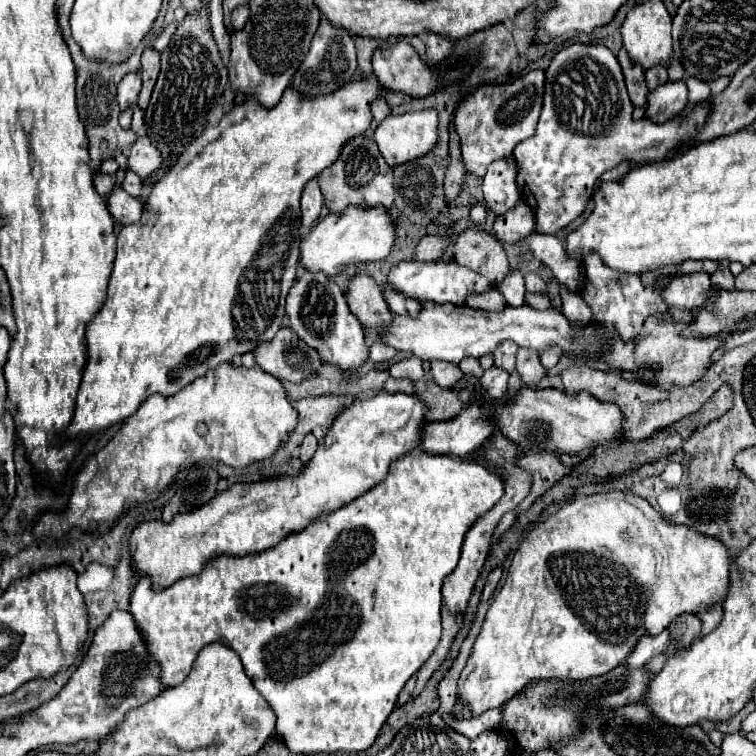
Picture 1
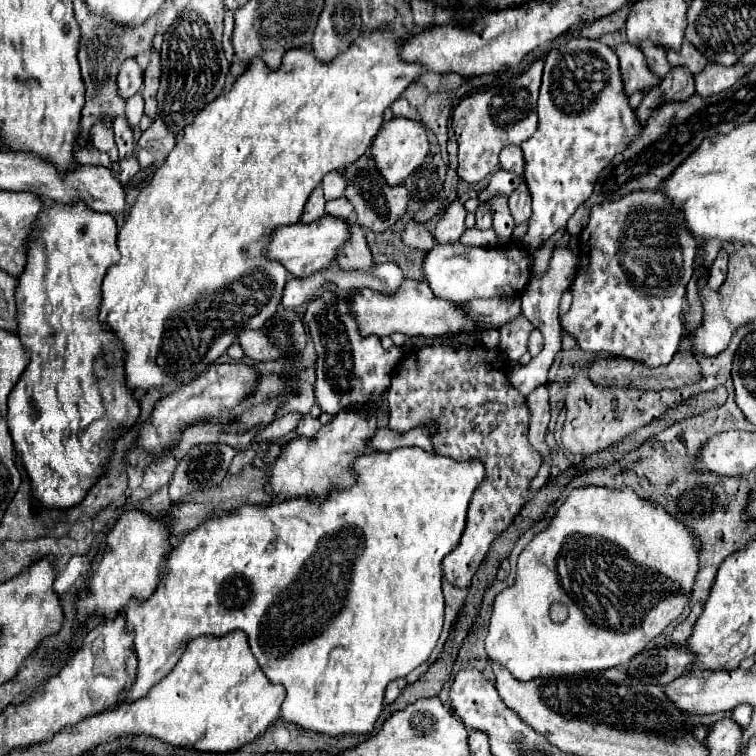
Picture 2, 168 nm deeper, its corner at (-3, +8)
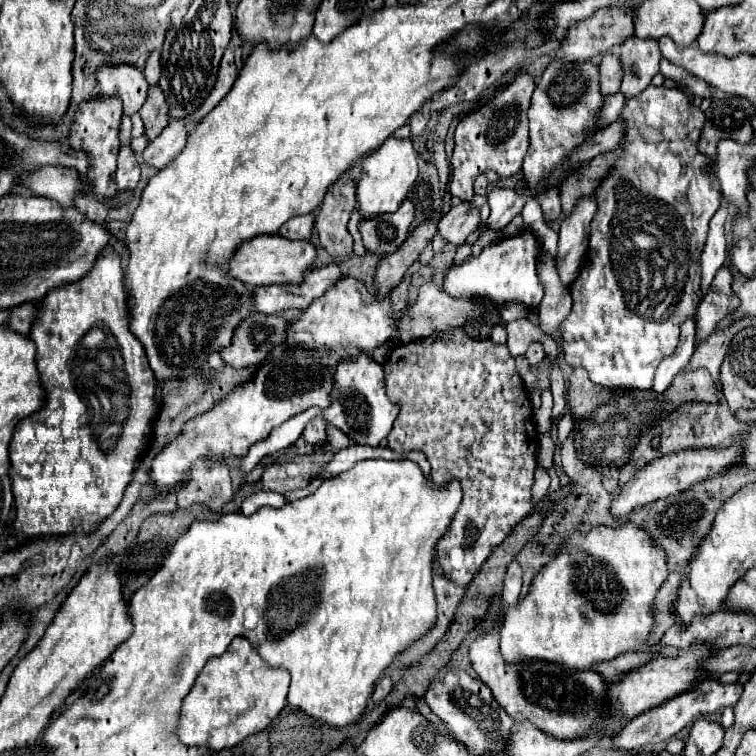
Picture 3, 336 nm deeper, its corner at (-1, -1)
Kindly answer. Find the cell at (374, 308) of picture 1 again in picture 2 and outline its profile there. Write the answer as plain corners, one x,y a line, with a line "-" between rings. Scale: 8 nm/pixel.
351,218
351,240
345,244
341,254
337,256
337,264
341,270
357,270
357,272
371,272
375,262
371,256
371,250
365,242
361,226

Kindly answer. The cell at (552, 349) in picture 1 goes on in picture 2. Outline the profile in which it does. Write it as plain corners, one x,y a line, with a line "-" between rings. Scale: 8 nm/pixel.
645,190
645,192
633,192
627,194
625,198
617,200
617,202
603,202
593,206
591,210
591,220
589,224
583,228
581,232
581,250
585,250
585,260
581,260
579,254
579,270
577,276
571,284
571,294
573,294
573,304
569,308
567,314
561,316
561,328
569,334
573,334
577,338
577,344
585,350
585,352
607,352
611,356
621,356
621,358
631,358
631,360
639,360
647,366
661,366
661,364
669,364
673,354
677,352
681,334
683,334
683,324
681,324
681,310
683,310
683,296
685,296
685,288
687,282
693,276
693,260
695,260
695,246
697,240
689,234
689,230
685,228
677,208
673,208
673,204
669,200
665,200
665,196
661,192
653,192
653,190

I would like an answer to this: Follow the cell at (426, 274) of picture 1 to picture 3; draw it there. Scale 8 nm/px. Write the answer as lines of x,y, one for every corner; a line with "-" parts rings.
521,231
521,235
515,237
505,237
503,241
489,245
487,249
481,251
479,257
469,257
463,265
453,265
443,281
443,291
447,291
451,297
457,299
469,299
469,297
485,297
495,305
503,305
507,301
521,301
523,305
527,305
529,309
537,309
541,299
543,299
543,283
537,277
537,261
541,255
541,243
539,239
531,233
531,231

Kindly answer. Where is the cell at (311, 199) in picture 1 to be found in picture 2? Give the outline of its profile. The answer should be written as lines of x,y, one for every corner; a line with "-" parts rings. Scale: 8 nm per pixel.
317,186
307,204
305,204
305,210
303,210
303,216
301,216
301,222
313,222
317,218
321,218
325,214
325,198
323,198
323,188

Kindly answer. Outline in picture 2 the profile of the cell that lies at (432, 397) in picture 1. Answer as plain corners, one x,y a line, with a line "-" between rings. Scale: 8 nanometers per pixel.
433,344
421,348
415,356
409,356
401,360
393,372
391,388
389,388
389,428
397,432
411,430
419,424
431,424
437,422
437,432
433,434
433,446
435,452
441,456
449,456
453,460
469,460
479,458
487,472
485,480
477,488
477,492
471,498
469,512
467,512
467,526
461,536
459,546
445,556
443,560
443,576
447,582
451,582
457,588
469,588
471,578
475,576
479,564
483,562
491,542
511,524
511,520
517,516
521,506
529,500
529,482
541,468
541,454
529,444
527,432
529,432
529,406
525,398
513,390
513,386
507,380
509,362
501,358
499,350
489,350
485,346
477,348
453,348
445,344

